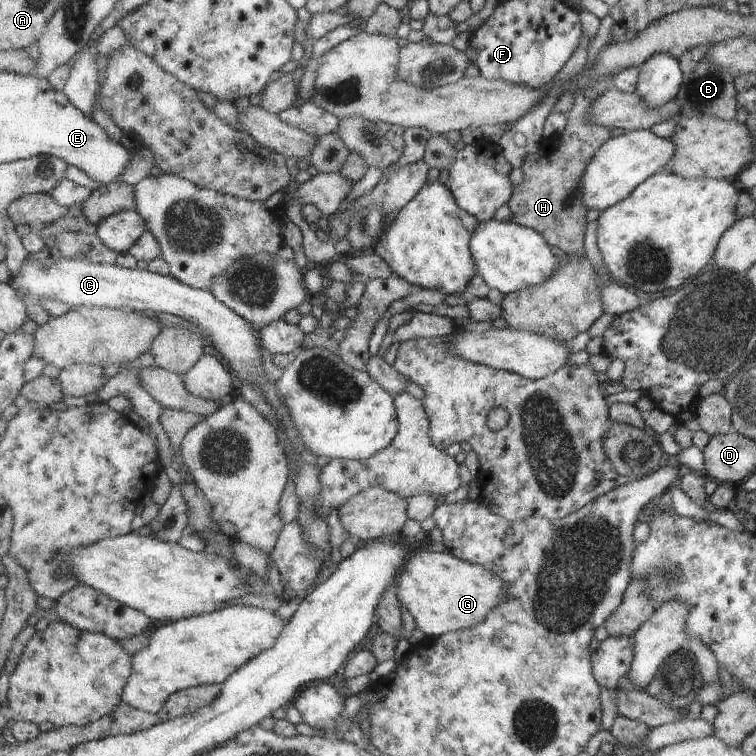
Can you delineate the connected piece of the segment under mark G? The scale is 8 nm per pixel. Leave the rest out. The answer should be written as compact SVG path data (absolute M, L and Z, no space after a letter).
M414 548L396 583L400 604L414 617L416 628L426 637L433 638L477 628L495 608L499 608L499 604L503 604L503 600L507 600L507 596L511 596L507 582L499 574L479 564L461 560L449 551L431 553Z

